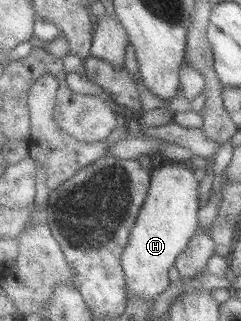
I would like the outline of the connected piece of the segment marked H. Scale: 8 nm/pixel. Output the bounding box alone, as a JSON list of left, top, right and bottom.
[122,163,203,305]

